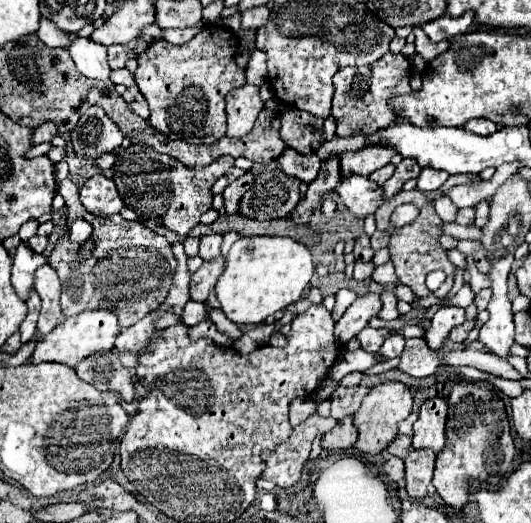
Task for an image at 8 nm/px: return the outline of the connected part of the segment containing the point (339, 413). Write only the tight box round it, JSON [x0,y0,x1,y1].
[332,386,368,420]

